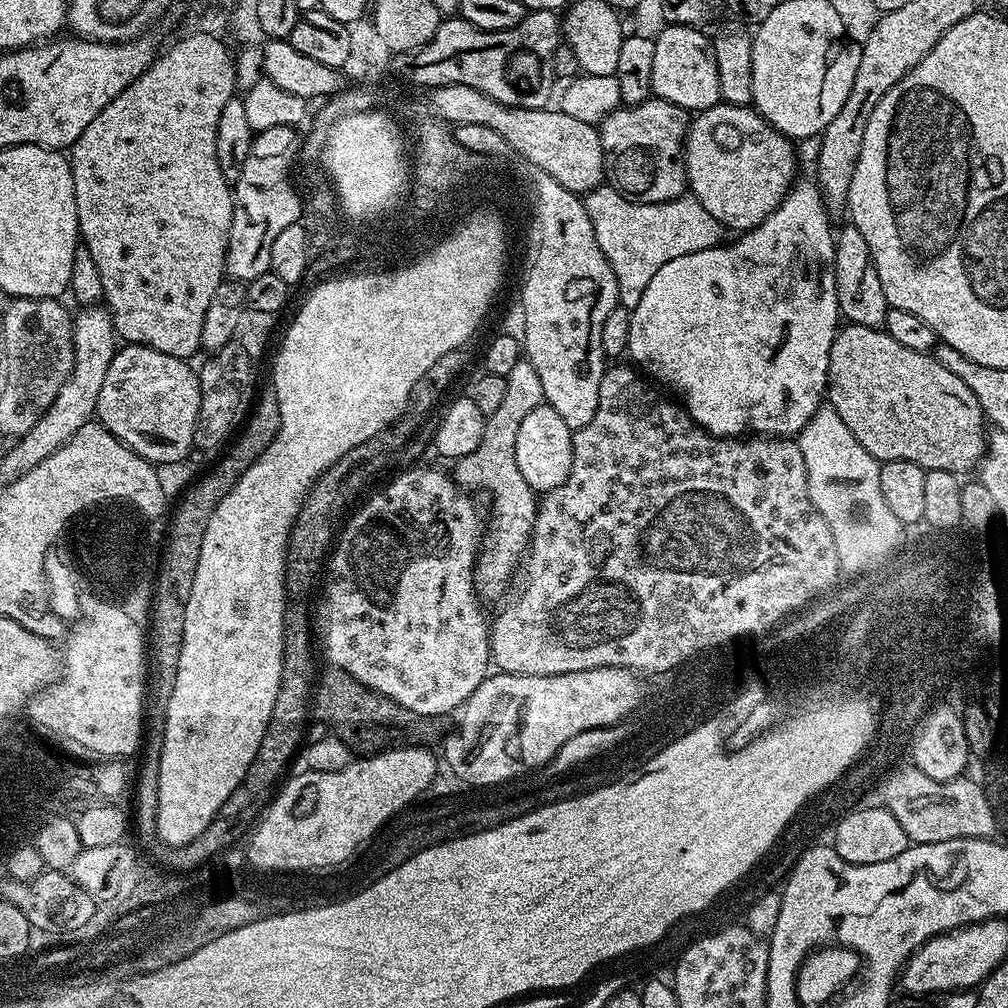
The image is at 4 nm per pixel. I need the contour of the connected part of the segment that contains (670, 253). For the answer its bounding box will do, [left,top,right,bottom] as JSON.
[583,186,726,310]

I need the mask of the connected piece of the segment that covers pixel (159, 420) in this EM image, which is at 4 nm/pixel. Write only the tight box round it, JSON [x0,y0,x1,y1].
[95,343,200,465]

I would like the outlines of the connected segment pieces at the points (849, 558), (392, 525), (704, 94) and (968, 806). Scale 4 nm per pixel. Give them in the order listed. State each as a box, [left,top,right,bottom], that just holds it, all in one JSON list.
[[798,406,900,564],[324,468,490,717],[652,24,721,114],[882,767,998,844]]

